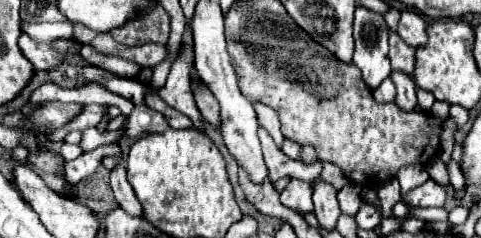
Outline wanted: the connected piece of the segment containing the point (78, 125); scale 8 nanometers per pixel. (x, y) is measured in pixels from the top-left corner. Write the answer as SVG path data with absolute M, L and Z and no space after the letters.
M98 104L84 106L84 110L82 110L74 120L70 120L66 126L62 126L58 132L54 132L54 136L50 136L50 138L52 138L52 142L58 142L58 140L62 140L62 138L64 138L68 132L72 132L72 130L94 128L94 126L100 122L102 116L104 116L104 108L102 108L102 106L98 106Z

